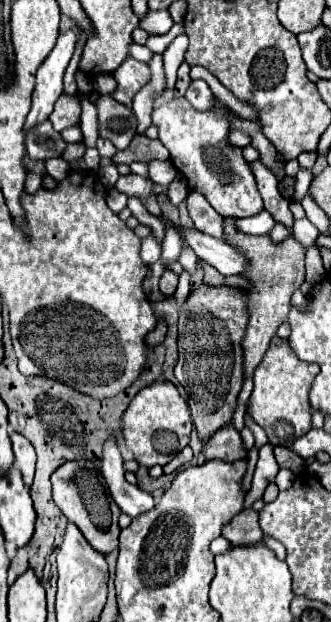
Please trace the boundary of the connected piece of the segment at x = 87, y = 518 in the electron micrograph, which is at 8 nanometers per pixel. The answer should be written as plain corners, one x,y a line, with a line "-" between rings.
70,460
70,462
64,462
58,470
54,470
50,480
52,480
56,506
62,510
62,514
70,522
74,522
80,528
84,538
102,554
118,548
118,534
120,534
118,516
120,516
120,510
112,510
114,502
108,496
106,488
102,486
102,482
98,478
98,470
86,468
80,462

